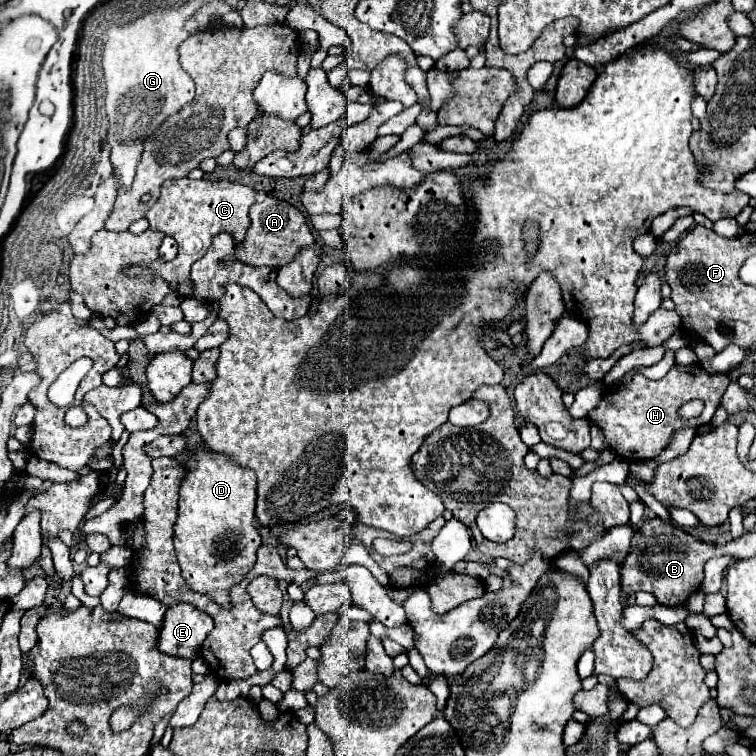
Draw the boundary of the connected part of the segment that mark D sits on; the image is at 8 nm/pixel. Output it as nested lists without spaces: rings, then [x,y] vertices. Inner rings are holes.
[[[210,449],[196,451],[186,469],[188,475],[180,485],[178,519],[174,525],[178,563],[190,589],[206,593],[224,609],[232,609],[230,591],[250,573],[256,563],[256,551],[262,545],[254,515],[256,477],[250,469],[242,469],[226,455]]]

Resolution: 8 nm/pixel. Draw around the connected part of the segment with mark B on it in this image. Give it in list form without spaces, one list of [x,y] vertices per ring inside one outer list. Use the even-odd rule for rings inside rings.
[[[648,519],[640,529],[636,529],[632,551],[626,557],[626,565],[620,569],[622,593],[648,591],[660,605],[686,605],[688,597],[700,589],[704,579],[704,563],[712,557],[722,555],[722,549],[700,541],[696,535],[672,527],[662,519]]]

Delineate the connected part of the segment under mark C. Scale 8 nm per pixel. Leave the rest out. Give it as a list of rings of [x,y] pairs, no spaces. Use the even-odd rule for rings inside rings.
[[[178,179],[168,181],[162,187],[158,203],[148,211],[146,219],[150,221],[152,229],[158,229],[166,235],[172,235],[178,241],[178,253],[172,261],[156,259],[151,264],[130,265],[126,273],[130,277],[142,277],[143,273],[150,272],[154,277],[162,277],[174,293],[180,297],[194,297],[194,281],[190,279],[192,263],[204,255],[204,249],[212,243],[216,233],[230,233],[238,245],[244,243],[244,235],[250,227],[248,209],[256,203],[256,189],[232,183],[232,181],[194,181],[194,179]]]

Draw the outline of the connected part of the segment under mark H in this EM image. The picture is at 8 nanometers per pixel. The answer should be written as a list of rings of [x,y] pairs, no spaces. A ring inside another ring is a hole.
[[[674,363],[674,367],[658,381],[652,381],[636,373],[632,377],[632,383],[626,387],[604,387],[602,401],[588,413],[588,419],[604,431],[610,449],[614,449],[616,455],[624,455],[624,459],[628,461],[644,461],[652,459],[652,455],[662,453],[674,429],[706,425],[712,419],[714,411],[718,409],[720,399],[728,385],[730,385],[728,375],[708,375],[700,363],[694,365]],[[692,399],[704,401],[704,411],[692,419],[680,417],[678,409]]]

